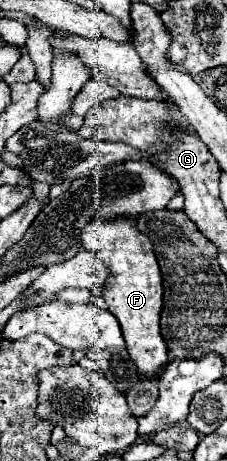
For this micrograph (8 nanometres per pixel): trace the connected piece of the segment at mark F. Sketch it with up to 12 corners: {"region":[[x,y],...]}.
{"region":[[132,218],[92,220],[82,246],[110,268],[104,286],[138,372],[168,362],[162,280]]}

